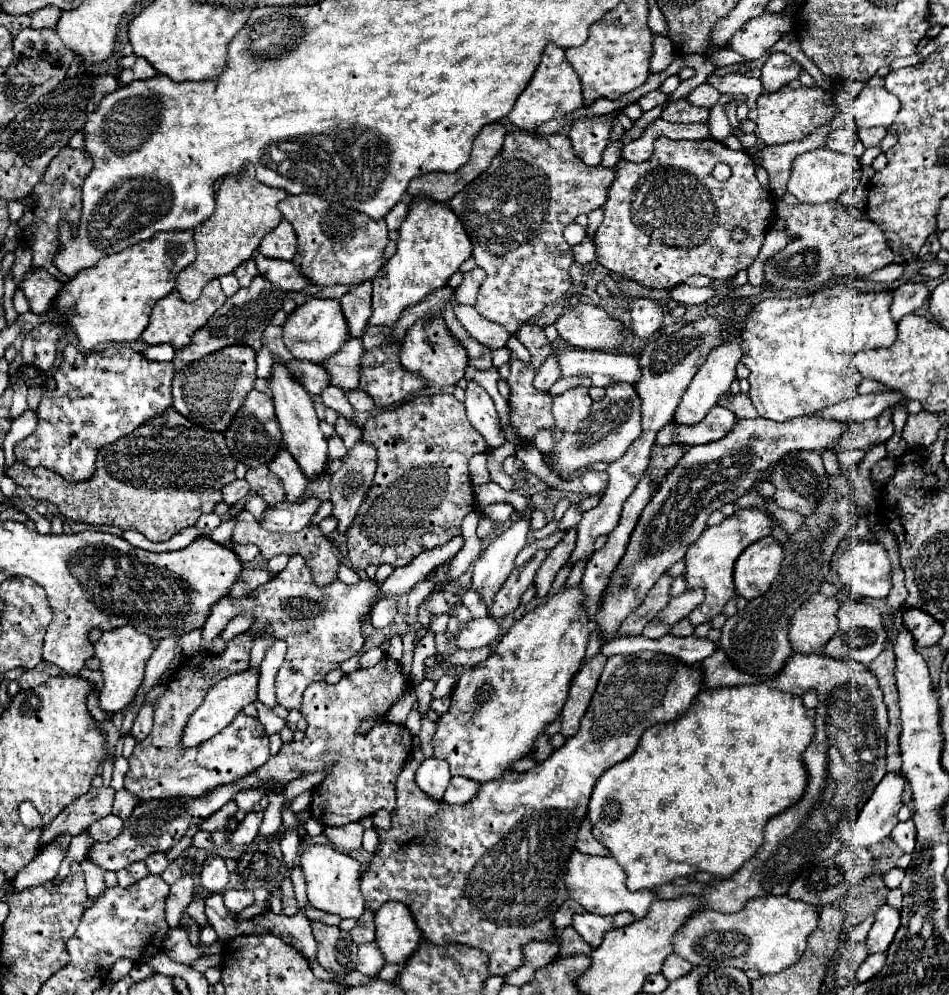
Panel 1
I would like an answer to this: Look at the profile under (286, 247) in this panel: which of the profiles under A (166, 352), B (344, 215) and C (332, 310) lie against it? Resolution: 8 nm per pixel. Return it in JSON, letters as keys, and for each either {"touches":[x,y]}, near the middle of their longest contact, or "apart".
{"A":"apart","B":{"touches":[295,236]},"C":"apart"}

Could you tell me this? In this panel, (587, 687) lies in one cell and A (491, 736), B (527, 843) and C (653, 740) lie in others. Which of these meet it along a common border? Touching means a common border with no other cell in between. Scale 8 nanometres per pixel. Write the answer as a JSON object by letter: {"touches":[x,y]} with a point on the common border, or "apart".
{"A":{"touches":[569,687]},"B":{"touches":[590,700]},"C":"apart"}

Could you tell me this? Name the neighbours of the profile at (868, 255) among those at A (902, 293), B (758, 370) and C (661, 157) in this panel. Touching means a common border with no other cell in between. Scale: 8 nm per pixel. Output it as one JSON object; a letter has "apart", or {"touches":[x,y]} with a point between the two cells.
{"A":"apart","B":{"touches":[825,284]},"C":{"touches":[775,207]}}

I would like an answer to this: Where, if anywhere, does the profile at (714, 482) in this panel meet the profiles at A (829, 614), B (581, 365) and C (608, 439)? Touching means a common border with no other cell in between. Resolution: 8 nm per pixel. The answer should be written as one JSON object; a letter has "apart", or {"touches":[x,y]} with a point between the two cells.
{"A":"apart","B":"apart","C":"apart"}

